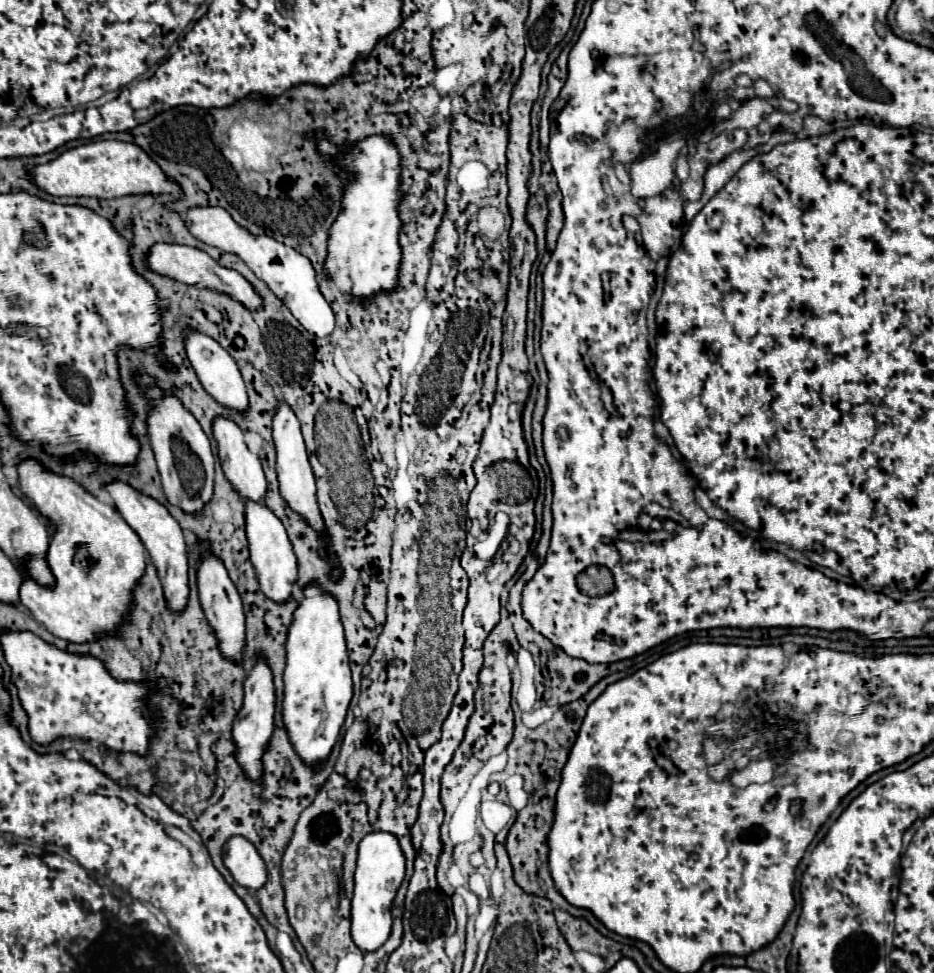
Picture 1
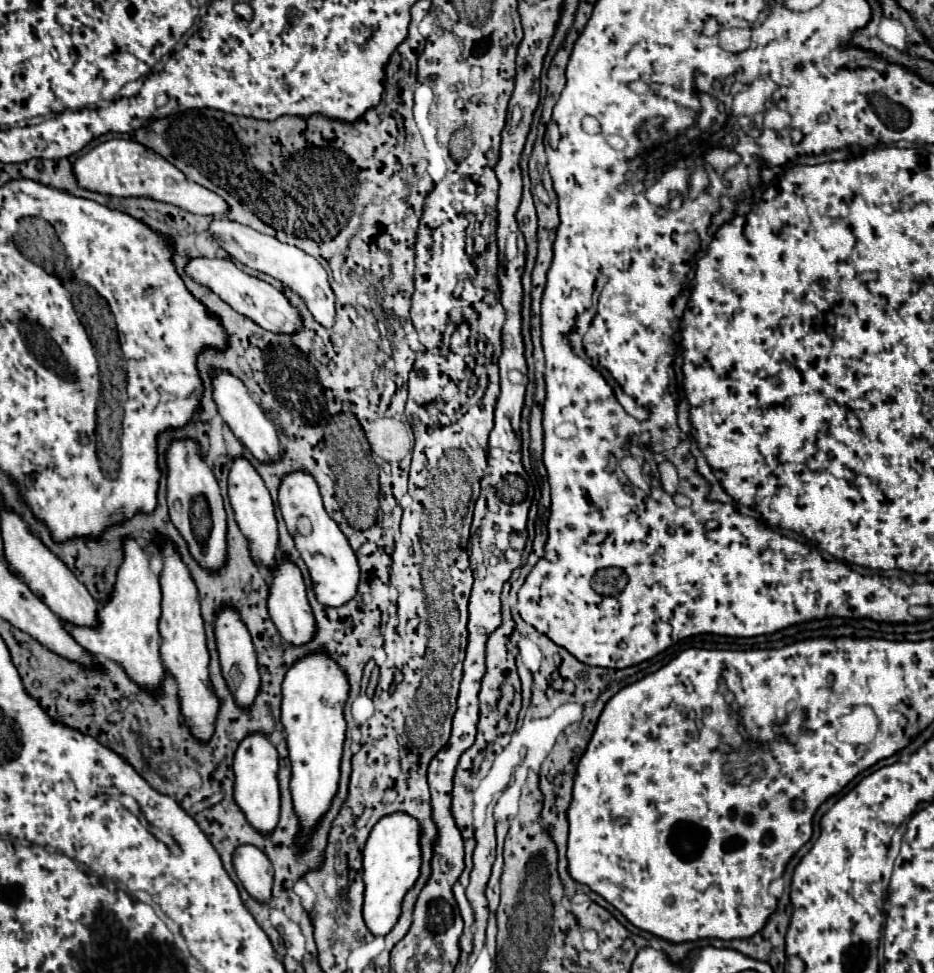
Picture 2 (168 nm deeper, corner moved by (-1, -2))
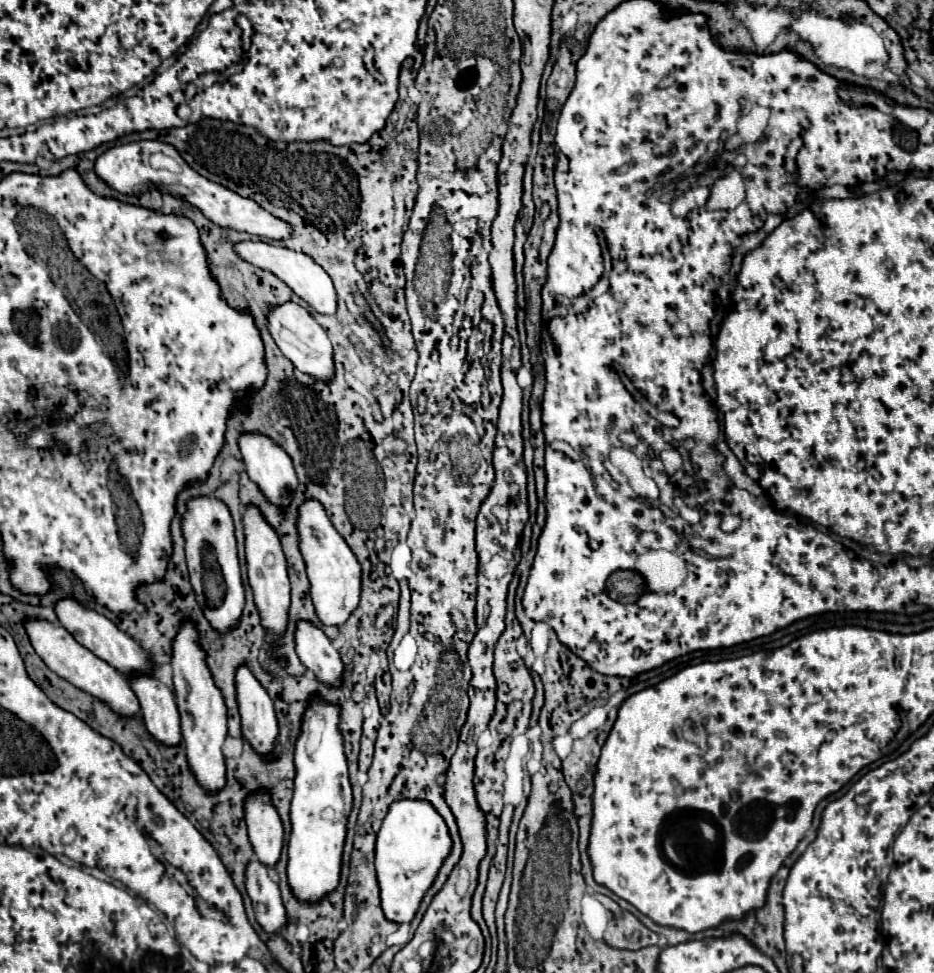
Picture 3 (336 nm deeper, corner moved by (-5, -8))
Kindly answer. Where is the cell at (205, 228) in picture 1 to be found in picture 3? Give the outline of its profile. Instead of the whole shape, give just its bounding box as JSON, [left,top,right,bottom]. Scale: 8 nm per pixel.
[237,241,337,315]

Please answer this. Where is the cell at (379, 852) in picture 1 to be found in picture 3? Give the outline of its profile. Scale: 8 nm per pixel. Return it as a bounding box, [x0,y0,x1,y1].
[377,799,451,923]

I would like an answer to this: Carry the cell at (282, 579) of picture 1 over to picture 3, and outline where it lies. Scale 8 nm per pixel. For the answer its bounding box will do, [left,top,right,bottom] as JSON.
[295,621,343,687]

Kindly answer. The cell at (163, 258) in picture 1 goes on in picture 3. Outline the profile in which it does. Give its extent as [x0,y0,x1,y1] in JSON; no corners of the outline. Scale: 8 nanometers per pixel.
[269,303,335,381]

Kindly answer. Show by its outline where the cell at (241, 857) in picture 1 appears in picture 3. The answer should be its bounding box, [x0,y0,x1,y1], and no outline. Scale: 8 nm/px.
[247,861,287,933]

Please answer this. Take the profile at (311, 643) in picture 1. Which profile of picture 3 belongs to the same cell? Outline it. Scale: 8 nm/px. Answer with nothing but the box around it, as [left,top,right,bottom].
[287,697,353,903]

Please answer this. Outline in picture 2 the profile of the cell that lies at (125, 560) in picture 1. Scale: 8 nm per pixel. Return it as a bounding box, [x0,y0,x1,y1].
[63,537,163,689]

